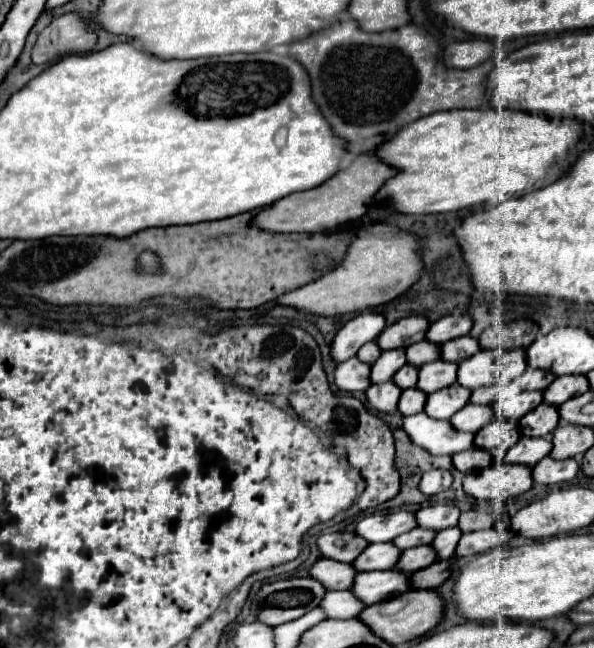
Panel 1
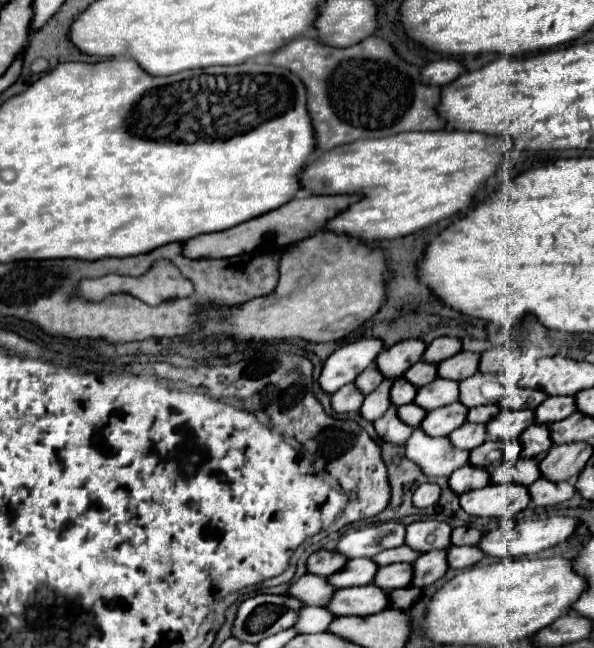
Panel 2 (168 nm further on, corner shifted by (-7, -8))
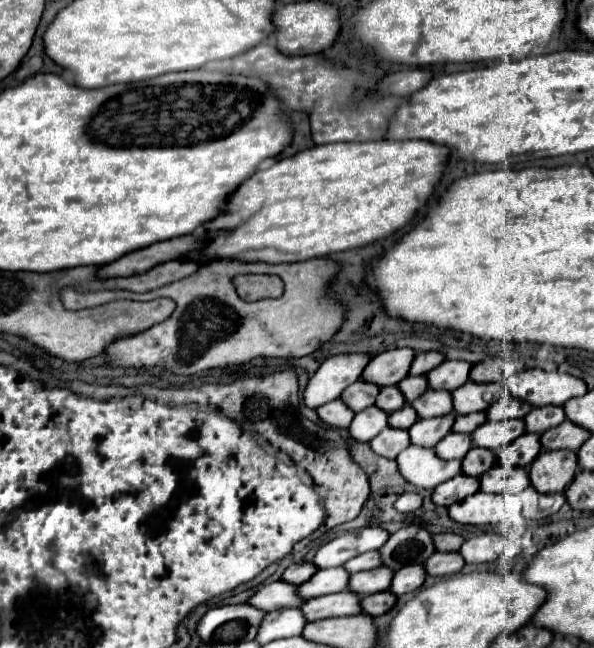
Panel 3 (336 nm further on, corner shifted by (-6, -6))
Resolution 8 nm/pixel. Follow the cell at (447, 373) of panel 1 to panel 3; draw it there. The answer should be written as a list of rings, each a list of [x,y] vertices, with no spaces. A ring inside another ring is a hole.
[[[427,389],[421,397],[411,401],[411,407],[417,411],[419,417],[439,417],[453,411],[453,397],[449,391],[435,391]]]

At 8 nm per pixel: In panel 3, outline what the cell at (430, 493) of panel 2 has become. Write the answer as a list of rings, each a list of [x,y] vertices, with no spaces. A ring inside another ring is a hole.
[[[403,493],[403,495],[397,499],[397,503],[395,503],[395,507],[397,507],[399,513],[417,511],[421,505],[423,505],[423,497],[421,497],[419,493]]]

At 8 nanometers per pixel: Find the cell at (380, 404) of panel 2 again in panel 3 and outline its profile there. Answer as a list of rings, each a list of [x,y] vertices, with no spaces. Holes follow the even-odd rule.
[[[371,405],[365,411],[359,411],[349,425],[351,439],[369,443],[383,427],[387,427],[387,417],[389,415],[383,409],[379,409],[377,405]]]

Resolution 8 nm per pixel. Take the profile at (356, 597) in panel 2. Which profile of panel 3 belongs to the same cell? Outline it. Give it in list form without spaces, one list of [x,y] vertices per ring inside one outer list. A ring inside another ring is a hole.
[[[349,589],[331,593],[331,595],[321,595],[321,597],[309,599],[301,611],[305,613],[307,621],[357,615],[357,613],[361,613],[361,597]]]

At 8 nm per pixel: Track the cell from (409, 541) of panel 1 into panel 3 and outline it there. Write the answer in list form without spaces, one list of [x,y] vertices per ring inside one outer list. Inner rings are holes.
[[[367,551],[367,553],[357,555],[355,559],[349,559],[349,561],[345,563],[345,567],[347,567],[347,571],[357,573],[357,571],[375,569],[375,567],[379,567],[379,563],[381,563],[381,553],[379,553],[379,551]]]

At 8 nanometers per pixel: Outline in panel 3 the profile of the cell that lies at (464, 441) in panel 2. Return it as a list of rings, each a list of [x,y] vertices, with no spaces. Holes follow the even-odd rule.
[[[451,431],[447,437],[443,437],[435,445],[435,451],[437,451],[437,455],[441,459],[449,461],[449,459],[463,459],[471,447],[473,447],[471,433],[455,433],[455,431]]]

